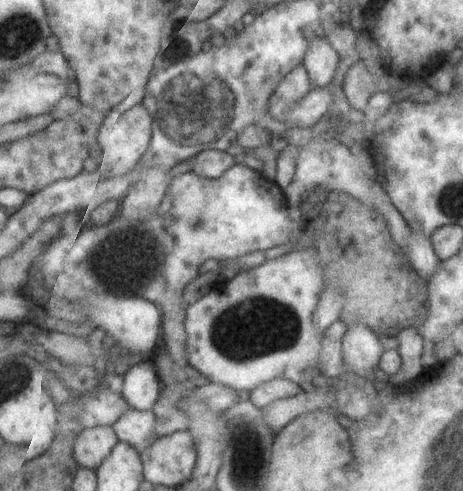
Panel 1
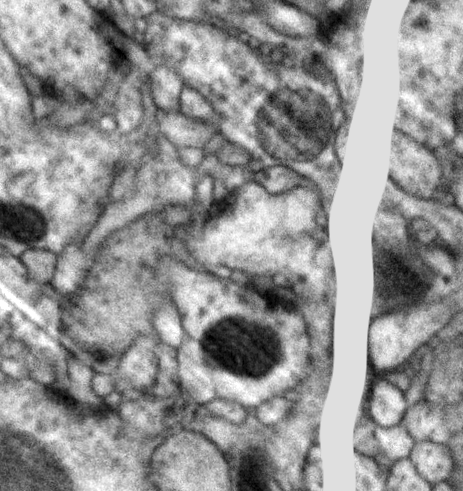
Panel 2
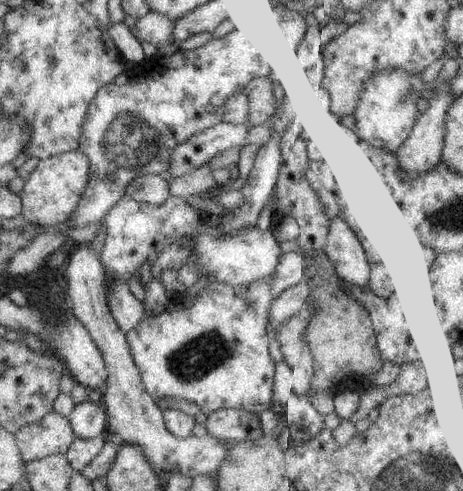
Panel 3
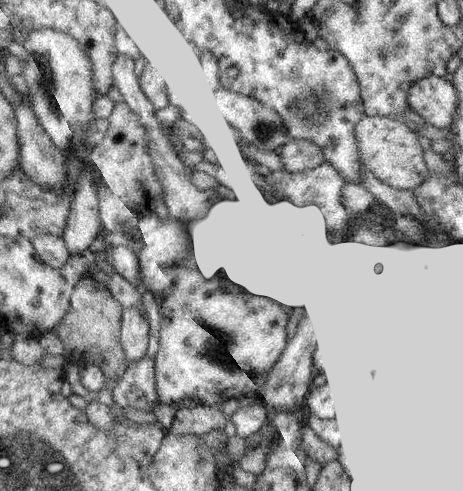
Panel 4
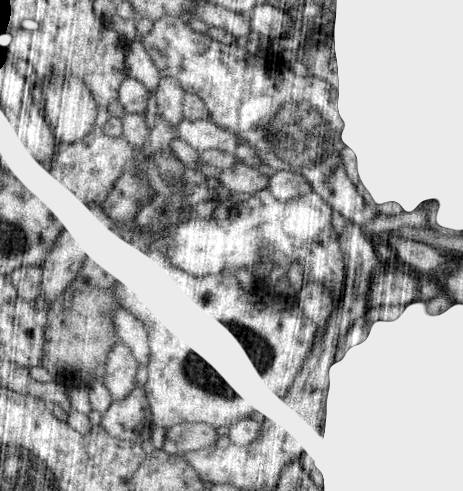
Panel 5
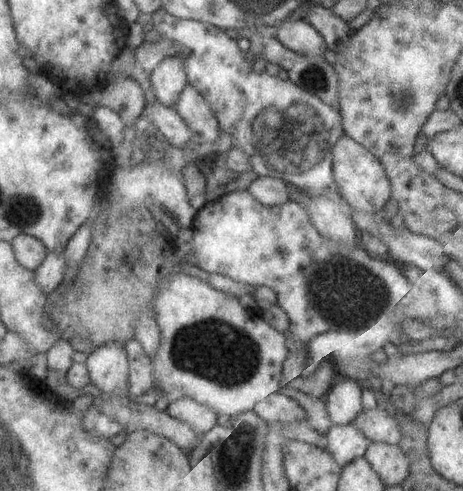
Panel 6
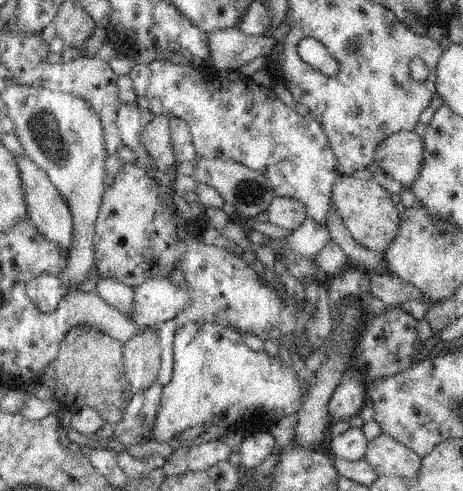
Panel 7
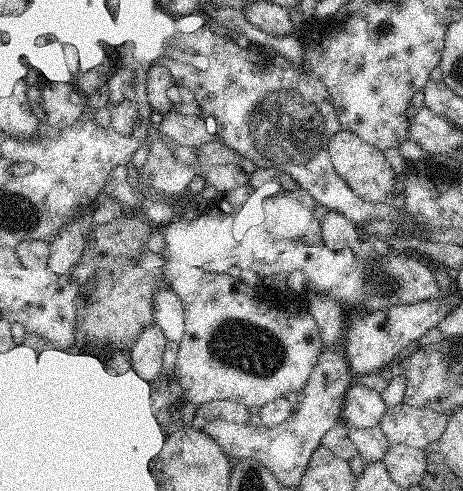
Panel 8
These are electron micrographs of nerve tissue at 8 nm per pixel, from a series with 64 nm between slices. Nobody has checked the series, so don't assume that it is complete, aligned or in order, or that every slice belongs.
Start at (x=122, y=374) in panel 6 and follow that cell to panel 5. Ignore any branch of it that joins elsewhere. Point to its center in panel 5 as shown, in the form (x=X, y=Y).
(x=120, y=377)

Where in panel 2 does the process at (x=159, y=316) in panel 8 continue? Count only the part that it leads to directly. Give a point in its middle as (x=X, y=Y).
(x=169, y=329)

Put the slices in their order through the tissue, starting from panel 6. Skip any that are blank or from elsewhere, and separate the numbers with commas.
6, 1, 2, 8, 5, 3, 4, 7

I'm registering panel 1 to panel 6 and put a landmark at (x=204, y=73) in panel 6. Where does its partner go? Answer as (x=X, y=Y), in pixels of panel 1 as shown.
(x=286, y=50)

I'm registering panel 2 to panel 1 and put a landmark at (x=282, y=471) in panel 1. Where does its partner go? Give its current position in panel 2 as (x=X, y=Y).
(x=220, y=490)

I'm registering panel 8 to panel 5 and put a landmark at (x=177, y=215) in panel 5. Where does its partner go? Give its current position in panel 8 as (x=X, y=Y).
(x=163, y=212)

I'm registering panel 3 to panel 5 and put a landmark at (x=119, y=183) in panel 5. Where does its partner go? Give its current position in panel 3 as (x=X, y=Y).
(x=312, y=205)

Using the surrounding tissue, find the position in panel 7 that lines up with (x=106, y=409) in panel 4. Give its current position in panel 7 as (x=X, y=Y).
(x=107, y=450)

